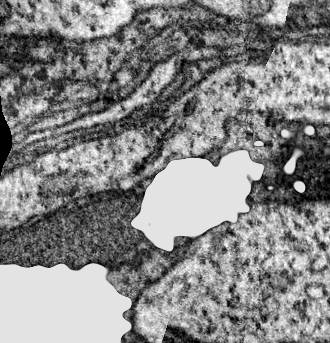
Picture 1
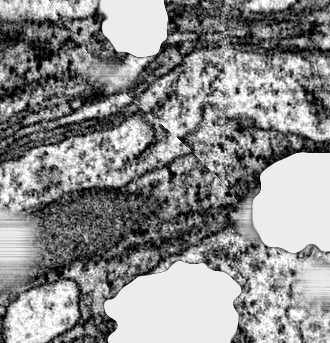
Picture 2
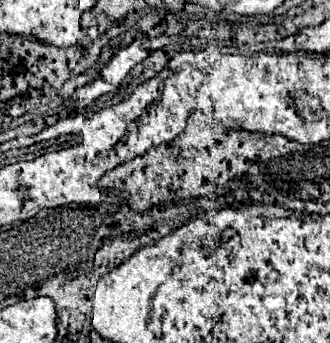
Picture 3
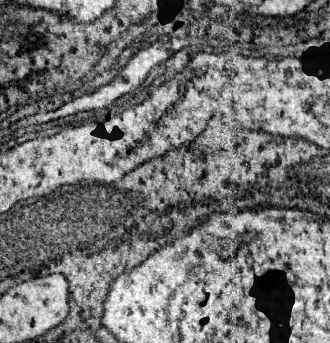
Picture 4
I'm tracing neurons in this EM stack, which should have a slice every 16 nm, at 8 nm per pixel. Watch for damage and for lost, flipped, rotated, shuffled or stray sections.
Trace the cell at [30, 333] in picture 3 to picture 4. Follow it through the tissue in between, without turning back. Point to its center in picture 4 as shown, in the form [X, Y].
[28, 311]

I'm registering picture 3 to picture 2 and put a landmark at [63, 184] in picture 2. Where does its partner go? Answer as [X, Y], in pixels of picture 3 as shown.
[40, 200]

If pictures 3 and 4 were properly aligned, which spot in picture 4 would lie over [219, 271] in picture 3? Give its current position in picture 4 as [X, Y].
[237, 274]

